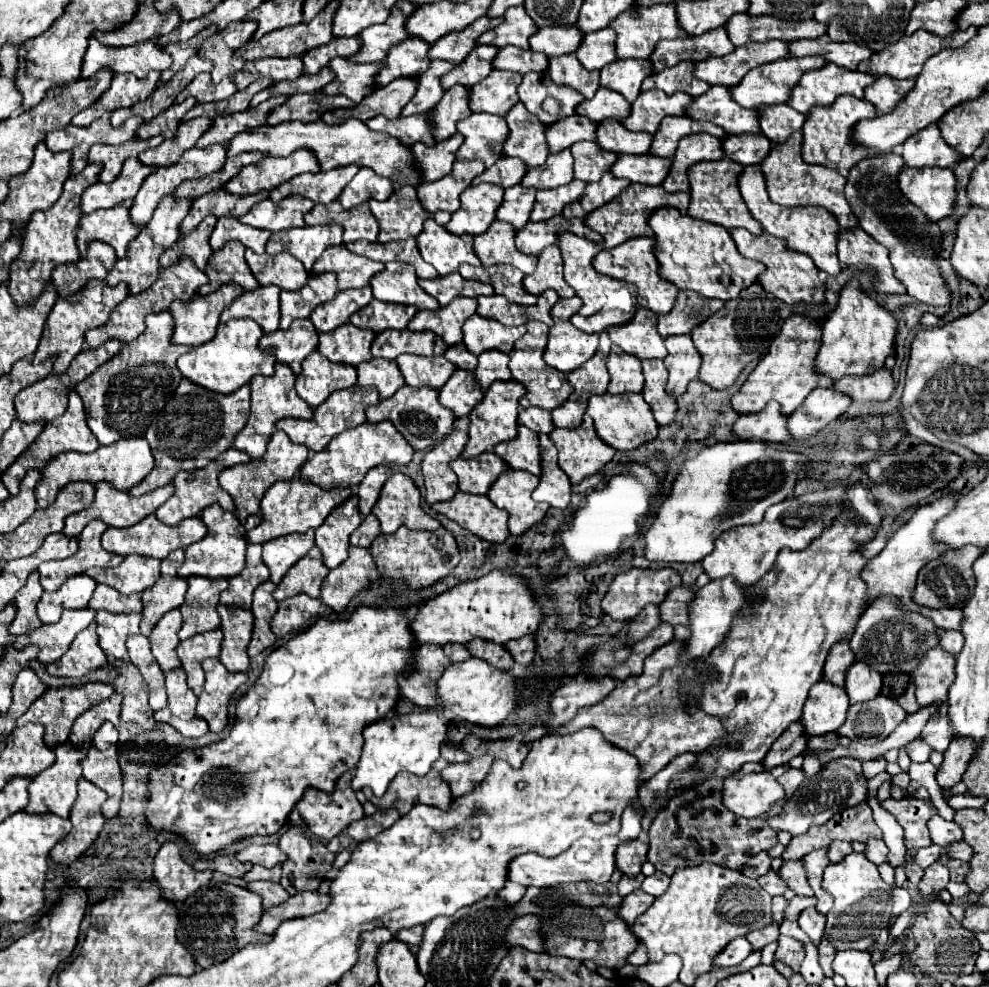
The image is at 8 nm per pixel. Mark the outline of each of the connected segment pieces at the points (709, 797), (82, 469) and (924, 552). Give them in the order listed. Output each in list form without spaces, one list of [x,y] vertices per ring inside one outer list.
[[[710,778],[706,780],[706,784],[678,794],[678,798],[672,798],[668,808],[664,808],[652,820],[648,832],[648,862],[652,862],[656,870],[672,876],[678,868],[696,866],[700,862],[712,862],[732,870],[740,870],[750,856],[762,850],[770,850],[776,844],[776,832],[766,828],[764,818],[746,820],[734,816],[724,808],[722,798],[716,792],[716,786],[720,784],[722,780]]]
[[[144,436],[138,438],[126,438],[126,440],[118,440],[110,446],[100,446],[96,452],[92,454],[80,454],[80,452],[64,452],[64,454],[56,454],[46,468],[42,470],[42,480],[36,486],[36,500],[40,508],[46,508],[48,504],[54,502],[56,494],[74,480],[82,480],[82,482],[112,482],[118,490],[130,490],[134,484],[138,484],[140,480],[144,480],[146,474],[150,474],[150,470],[154,468],[154,456],[152,450],[146,442]]]
[[[950,494],[946,498],[940,498],[938,502],[932,502],[928,506],[920,506],[914,516],[886,542],[886,548],[876,556],[872,558],[866,568],[862,570],[860,578],[866,582],[868,586],[868,596],[866,596],[866,604],[872,604],[876,598],[880,596],[894,596],[898,598],[900,606],[906,608],[906,610],[912,610],[912,612],[918,612],[926,618],[930,618],[938,628],[950,628],[950,630],[960,630],[960,624],[962,624],[962,612],[960,610],[934,610],[934,608],[926,608],[926,606],[920,606],[914,602],[912,594],[914,594],[914,586],[916,586],[916,578],[918,578],[918,572],[934,558],[938,558],[944,548],[942,544],[934,544],[934,540],[930,540],[930,532],[934,530],[934,524],[938,522],[938,518],[942,518],[946,512],[950,512],[950,508],[954,508],[956,500],[960,498],[960,494]]]

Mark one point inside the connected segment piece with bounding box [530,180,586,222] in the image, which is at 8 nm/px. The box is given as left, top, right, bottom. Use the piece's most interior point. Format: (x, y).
(549, 203)

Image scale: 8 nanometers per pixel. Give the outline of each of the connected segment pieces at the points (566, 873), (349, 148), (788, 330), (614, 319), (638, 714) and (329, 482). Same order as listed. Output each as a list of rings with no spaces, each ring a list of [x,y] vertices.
[[[626,808],[626,812],[622,812],[620,820],[622,820],[622,824],[620,824],[618,834],[606,836],[602,840],[580,838],[566,852],[562,852],[554,858],[542,858],[542,856],[534,856],[534,854],[518,856],[518,860],[514,860],[514,864],[510,864],[508,880],[524,884],[524,886],[538,886],[538,888],[550,888],[550,886],[558,886],[558,884],[566,884],[566,882],[580,882],[580,880],[606,884],[616,868],[616,848],[624,842],[636,840],[642,832],[642,828],[640,828],[642,816],[638,816],[638,812],[634,812],[632,808]]]
[[[348,118],[342,124],[326,124],[320,120],[314,124],[286,122],[286,124],[276,124],[276,126],[252,128],[250,132],[242,132],[234,140],[230,140],[228,156],[238,156],[242,152],[262,152],[266,156],[290,156],[290,152],[294,152],[298,148],[312,150],[320,162],[322,172],[338,168],[338,166],[358,164],[358,166],[372,168],[378,176],[390,178],[402,186],[404,184],[412,184],[412,186],[420,184],[420,168],[418,168],[418,162],[416,162],[412,150],[408,146],[400,144],[400,140],[390,134],[370,130],[358,118]]]
[[[806,316],[786,318],[780,334],[772,340],[768,354],[760,360],[760,364],[742,384],[742,388],[730,398],[730,406],[738,414],[752,414],[762,410],[768,400],[776,400],[780,404],[780,412],[784,416],[790,416],[814,388],[830,388],[834,382],[814,372],[814,356],[820,348],[820,336],[822,330]]]
[[[562,232],[558,246],[560,246],[562,258],[564,258],[566,282],[576,290],[576,296],[582,298],[582,302],[584,302],[582,308],[570,318],[572,324],[586,334],[598,334],[598,332],[604,332],[608,326],[628,324],[628,320],[632,320],[636,314],[636,306],[638,306],[636,292],[626,282],[602,276],[592,268],[592,258],[596,256],[598,246],[592,240],[580,238],[572,232]]]
[[[668,642],[666,646],[658,648],[652,656],[644,660],[644,670],[640,676],[628,676],[624,682],[618,682],[618,686],[602,702],[588,708],[580,708],[576,718],[568,720],[558,728],[552,728],[548,734],[564,736],[574,734],[582,728],[600,730],[606,742],[636,756],[640,764],[638,784],[648,782],[678,754],[698,754],[706,750],[712,740],[718,740],[718,736],[722,736],[722,724],[718,724],[718,720],[706,716],[704,712],[684,712],[684,702],[680,700],[682,696],[676,688],[684,688],[690,704],[694,704],[692,698],[698,698],[700,688],[698,684],[694,684],[694,670],[690,668],[696,660],[680,660],[680,650],[680,642]]]
[[[384,420],[378,424],[366,422],[354,430],[346,430],[334,436],[334,440],[330,440],[330,444],[322,452],[316,452],[304,464],[300,474],[302,474],[302,480],[308,480],[324,490],[354,488],[362,482],[362,478],[370,468],[384,466],[384,464],[408,464],[412,460],[412,454],[414,454],[414,448],[404,440],[404,436],[400,436],[400,432],[394,428],[390,420]]]

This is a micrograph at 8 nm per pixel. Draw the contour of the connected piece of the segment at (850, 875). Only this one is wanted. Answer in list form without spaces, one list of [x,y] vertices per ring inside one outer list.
[[[848,854],[840,864],[830,864],[824,870],[824,880],[822,880],[822,888],[834,898],[834,906],[832,910],[826,914],[828,922],[826,922],[826,930],[824,936],[830,940],[830,944],[836,950],[868,950],[870,944],[878,938],[880,930],[884,928],[884,924],[890,918],[890,910],[892,910],[892,894],[890,894],[890,886],[880,878],[878,868],[874,864],[870,864],[862,854]]]

